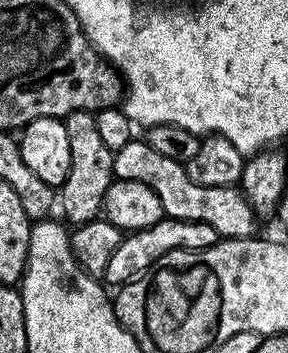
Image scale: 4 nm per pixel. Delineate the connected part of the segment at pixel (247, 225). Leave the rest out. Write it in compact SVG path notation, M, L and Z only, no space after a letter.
M132 138L114 152L112 175L117 180L142 182L142 186L150 186L150 190L158 194L158 202L162 202L167 219L206 222L206 226L214 226L217 237L229 240L247 240L255 233L252 231L256 228L258 217L239 187L202 186L194 182L194 178L186 174L184 165L174 162L174 158L157 154L142 138Z

